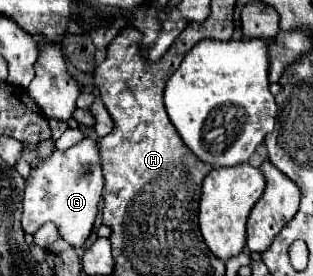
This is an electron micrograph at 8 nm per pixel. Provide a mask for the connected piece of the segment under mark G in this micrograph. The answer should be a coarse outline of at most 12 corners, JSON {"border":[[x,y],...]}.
{"border":[[89,137],[37,159],[25,181],[23,231],[57,225],[81,247],[103,185]]}

